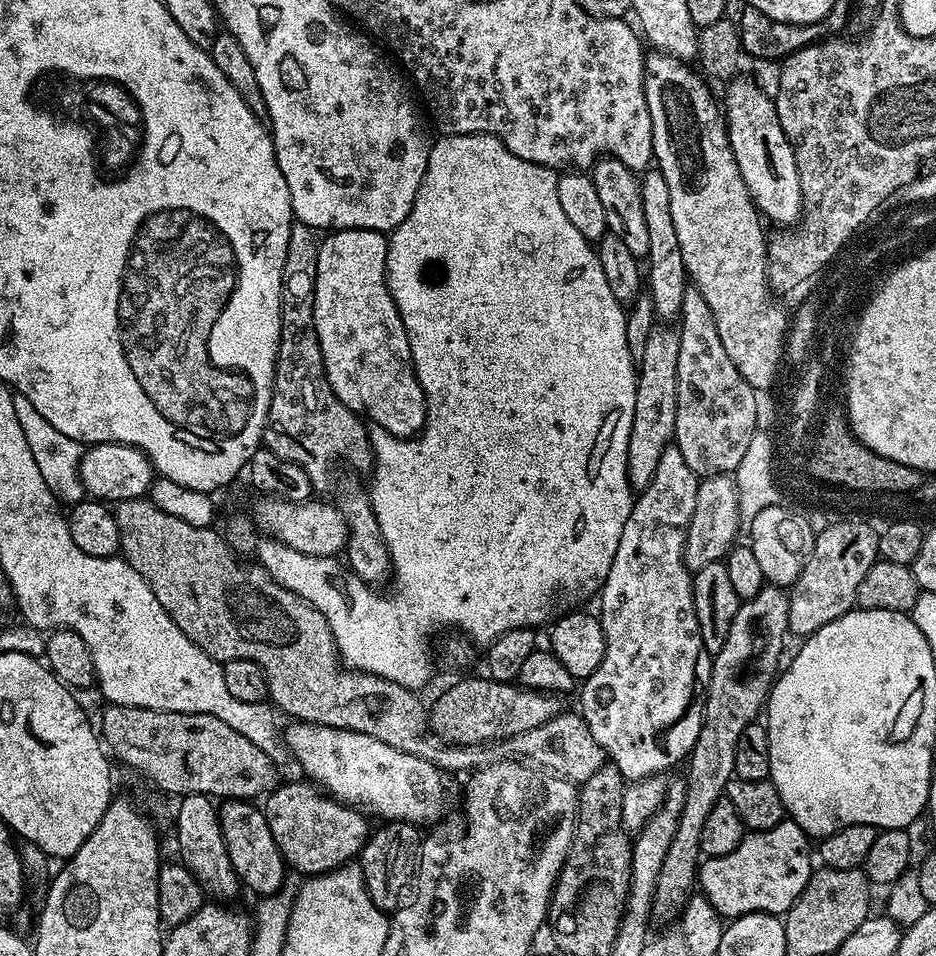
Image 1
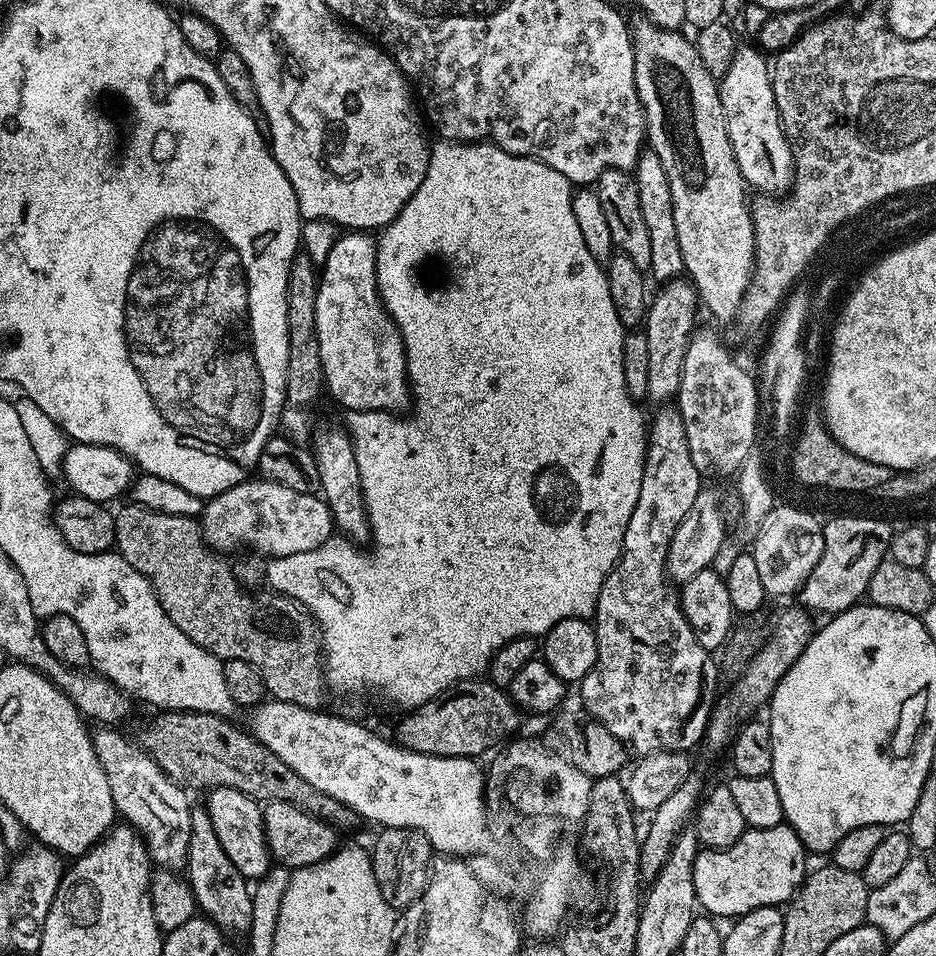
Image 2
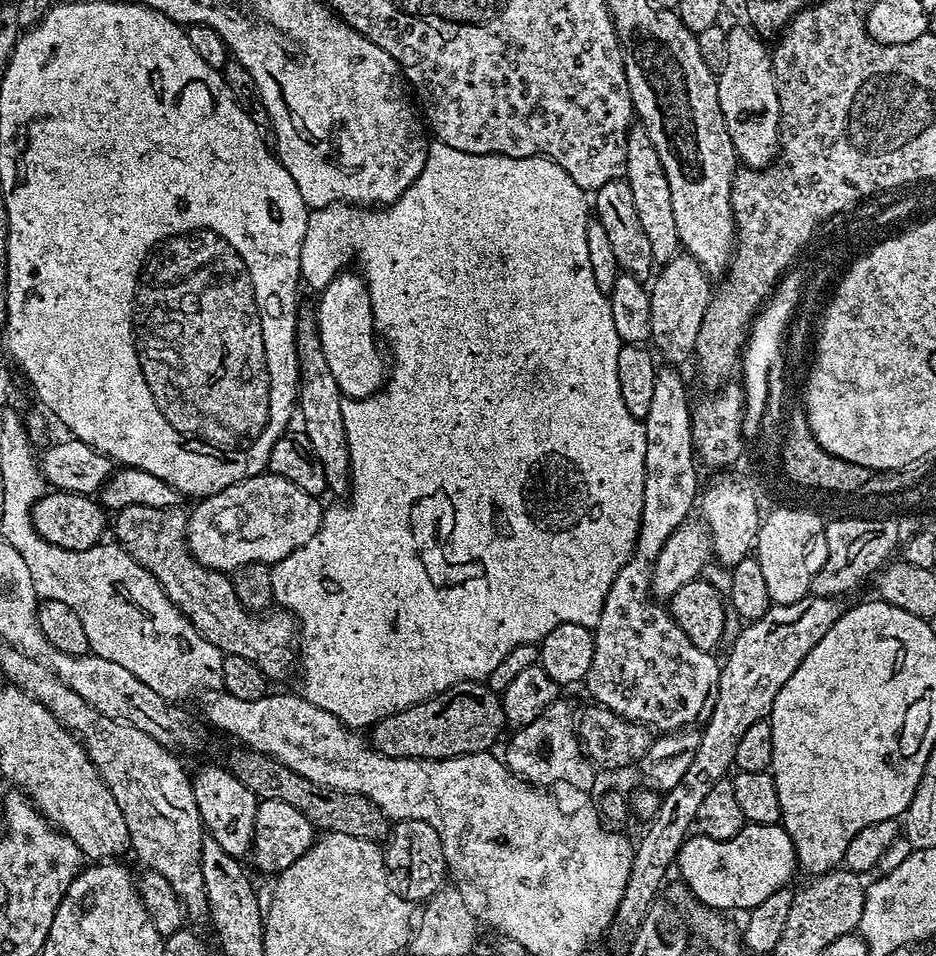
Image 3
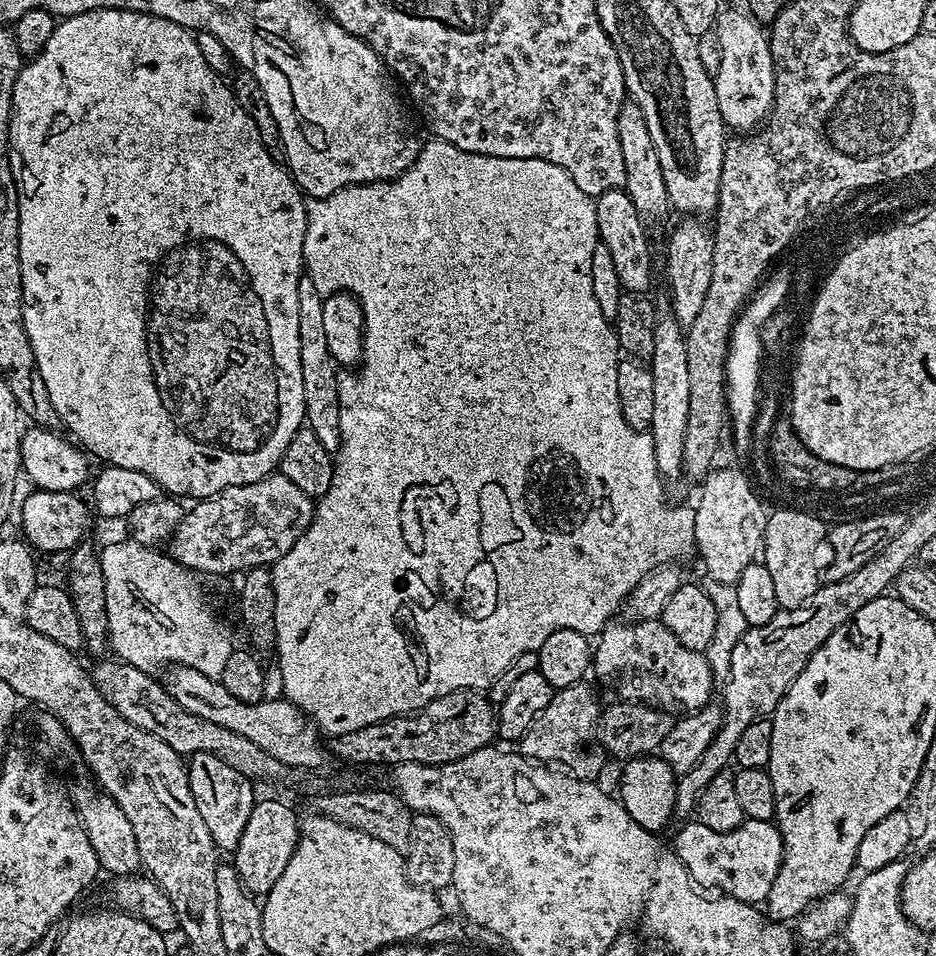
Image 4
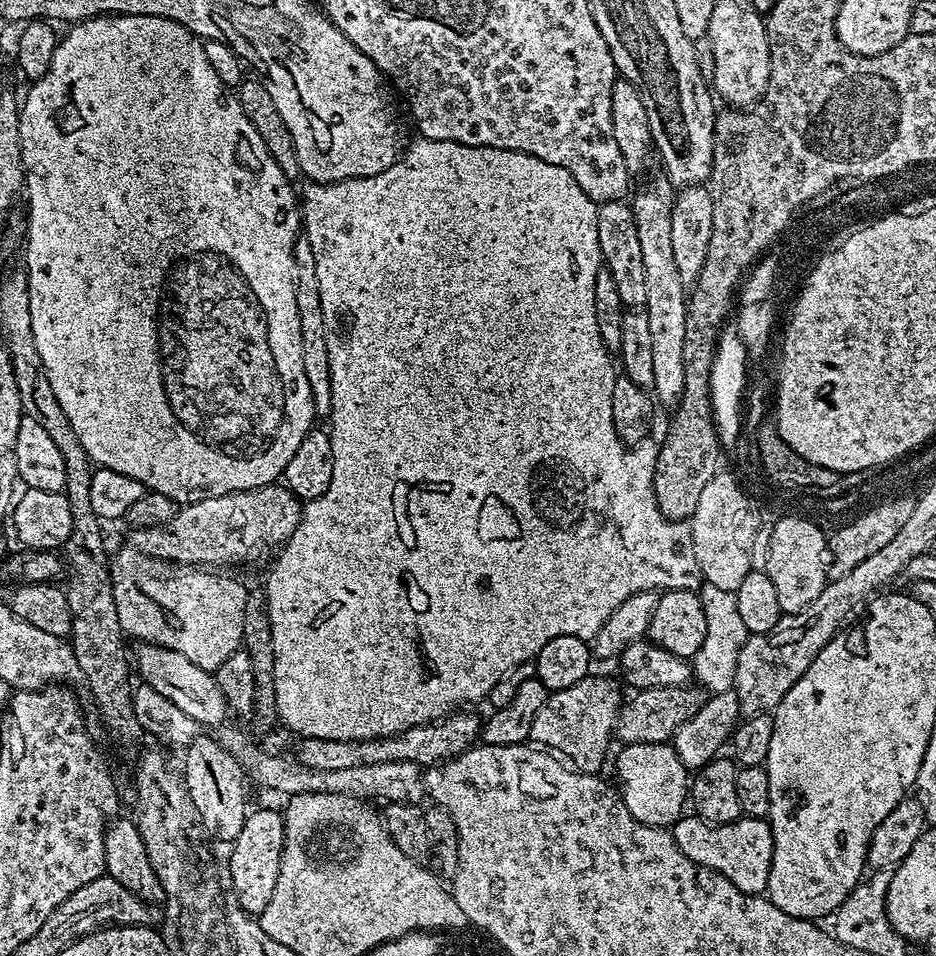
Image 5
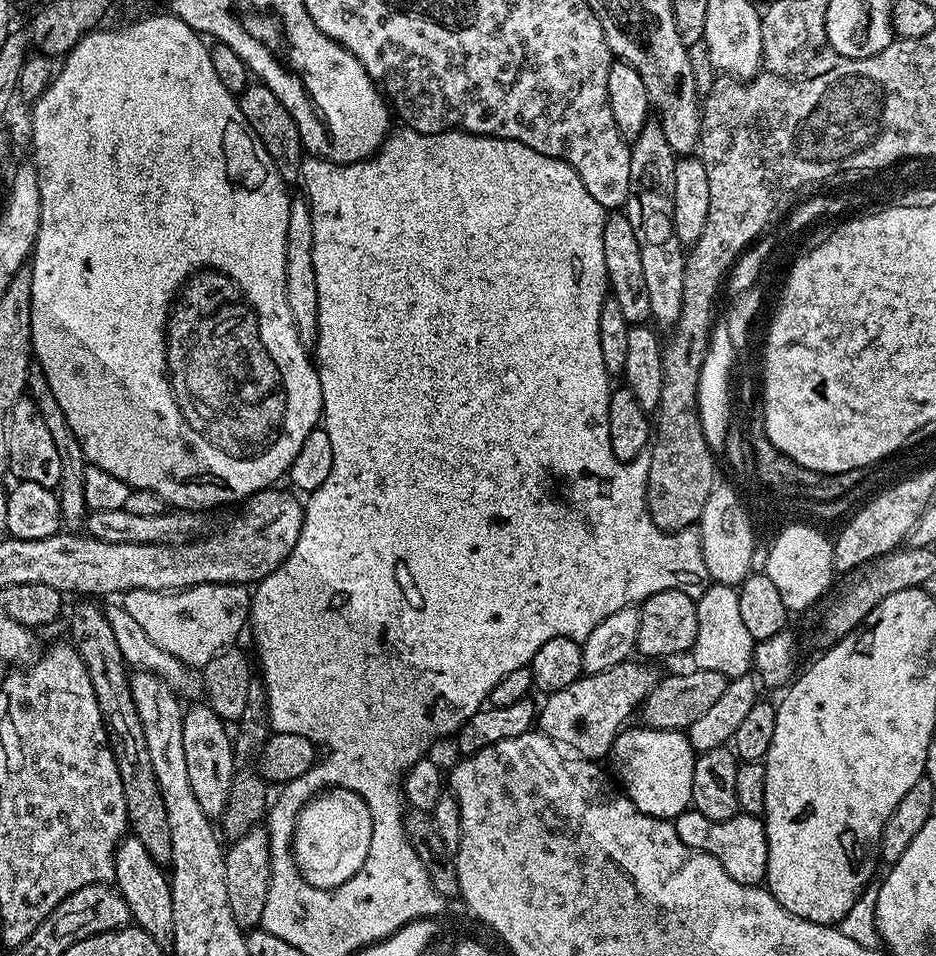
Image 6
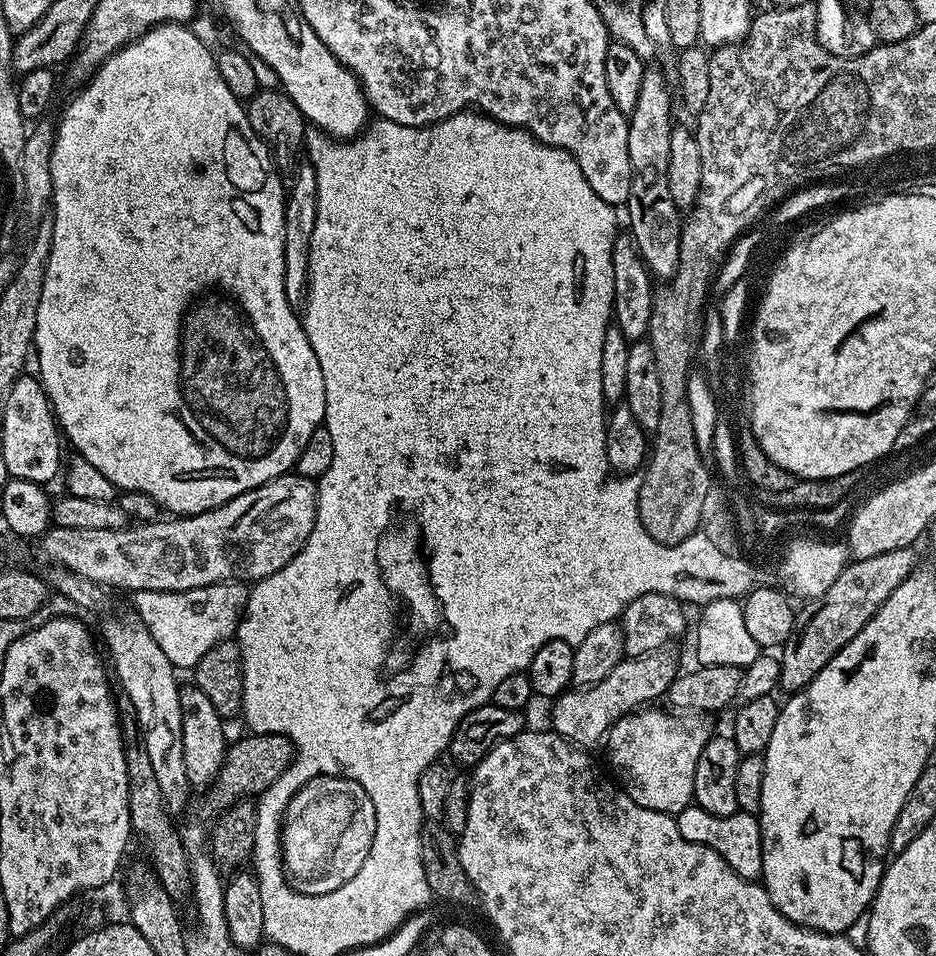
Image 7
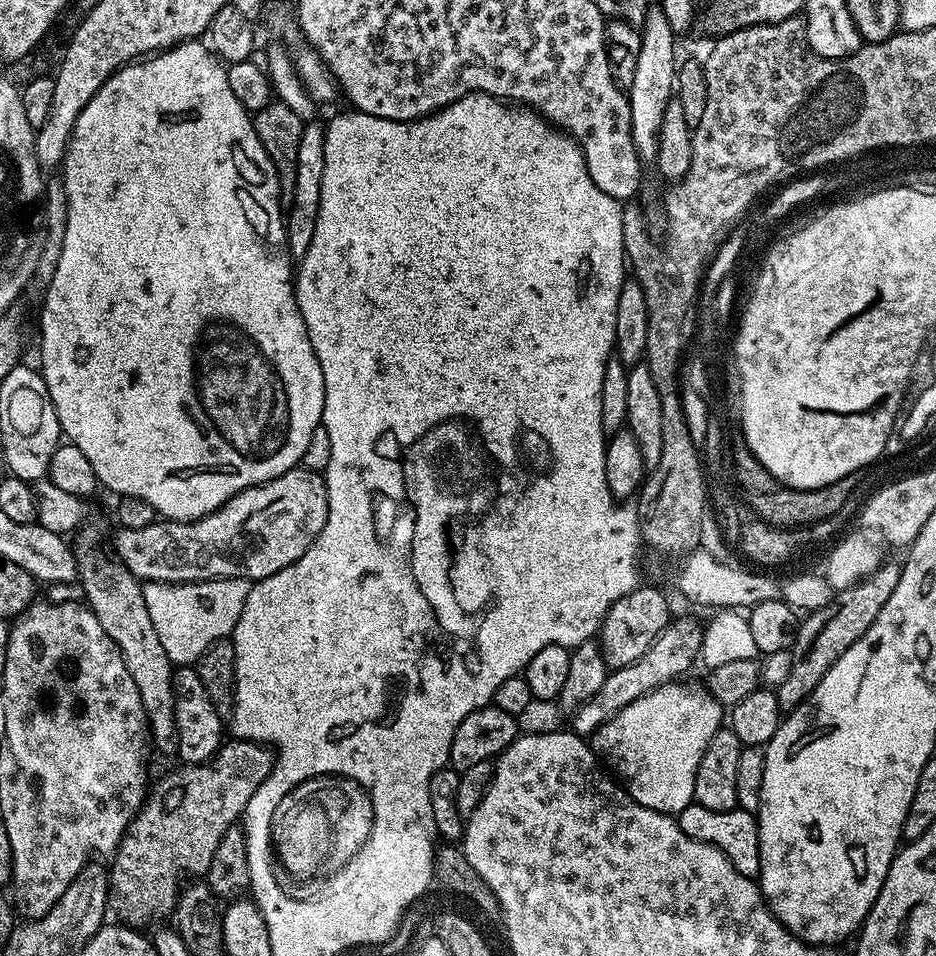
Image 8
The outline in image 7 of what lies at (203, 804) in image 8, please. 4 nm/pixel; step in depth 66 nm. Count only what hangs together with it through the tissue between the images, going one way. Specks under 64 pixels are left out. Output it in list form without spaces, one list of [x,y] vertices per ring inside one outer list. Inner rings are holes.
[[[244,734],[241,740],[236,740],[233,744],[231,741],[224,754],[224,765],[220,767],[220,773],[210,785],[213,806],[218,808],[217,810],[225,810],[241,798],[259,797],[261,792],[267,790],[292,765],[294,757],[296,757],[296,747],[292,745],[292,740],[278,734]]]

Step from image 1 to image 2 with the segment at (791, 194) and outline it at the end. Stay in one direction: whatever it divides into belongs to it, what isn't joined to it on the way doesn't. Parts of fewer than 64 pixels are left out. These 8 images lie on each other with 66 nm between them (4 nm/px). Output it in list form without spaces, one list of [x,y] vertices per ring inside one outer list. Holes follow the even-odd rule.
[[[745,45],[737,47],[730,70],[718,82],[727,136],[745,183],[763,195],[782,196],[791,189],[794,175],[792,148],[781,126],[769,61],[755,45]]]

